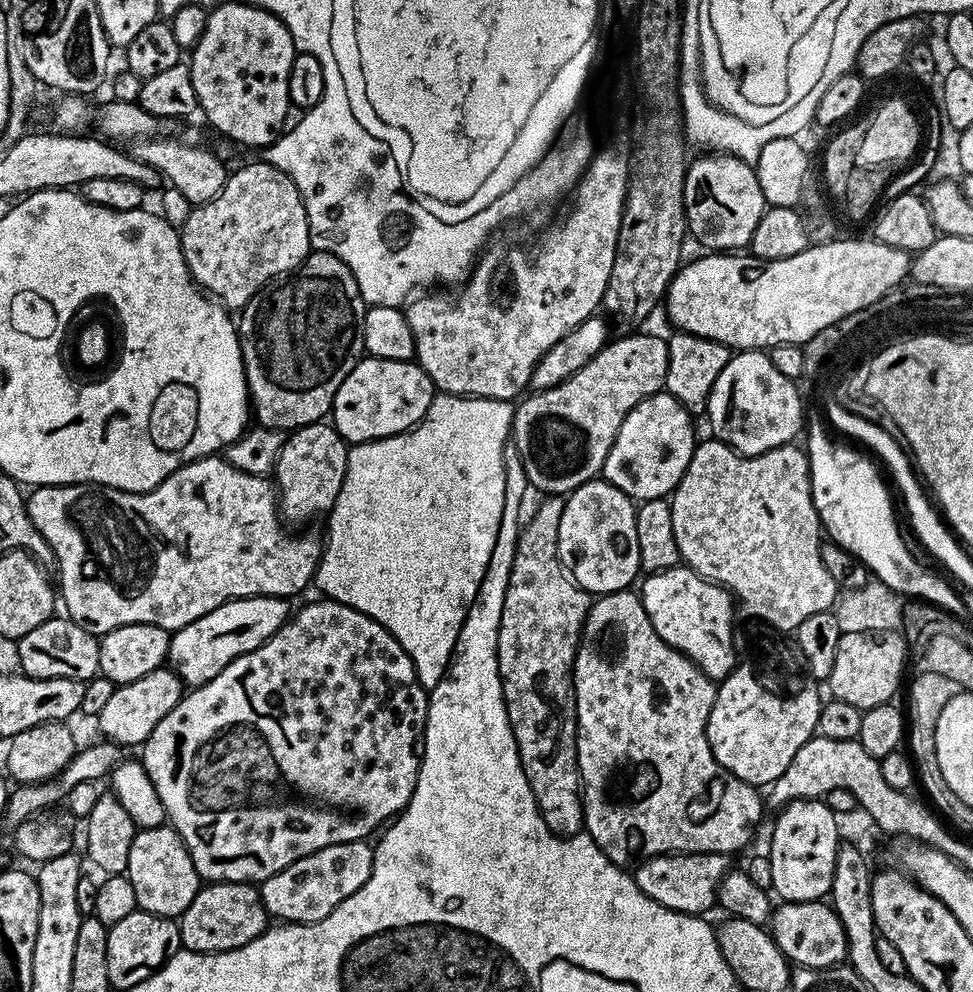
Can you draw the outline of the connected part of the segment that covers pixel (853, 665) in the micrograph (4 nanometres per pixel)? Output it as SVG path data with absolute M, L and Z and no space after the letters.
M863 632L843 634L838 642L838 654L834 657L834 670L826 682L831 699L850 702L867 710L879 704L889 703L900 688L900 675L904 672L904 647L906 641L900 632Z

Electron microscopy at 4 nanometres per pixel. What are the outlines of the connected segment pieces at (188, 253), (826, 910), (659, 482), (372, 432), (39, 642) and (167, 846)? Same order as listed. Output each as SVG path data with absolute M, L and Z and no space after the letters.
M261 162L261 164L244 164L237 172L233 171L229 175L228 180L222 186L214 199L205 204L197 204L191 209L192 213L184 220L184 225L179 225L180 233L180 249L184 255L186 266L190 270L193 280L207 295L215 298L223 307L229 310L239 310L244 307L246 302L250 302L252 295L270 281L277 279L289 272L295 272L296 267L300 265L308 257L308 253L312 248L312 235L308 229L308 219L306 218L306 210L302 198L298 194L298 186L294 186L294 182L282 170L278 170L273 164Z
M824 900L777 903L770 921L774 942L793 965L801 968L835 968L848 958L848 938L838 914Z
M667 391L646 398L626 414L614 446L604 463L603 479L632 497L633 501L663 500L676 491L678 482L690 466L697 440L693 432L693 417Z
M361 358L346 374L346 382L334 394L330 423L349 445L381 440L399 432L407 432L420 423L434 395L430 377L412 360Z
M53 618L42 622L42 626L34 626L30 634L18 641L18 654L21 656L23 675L32 676L36 680L50 678L70 678L71 680L93 679L99 673L98 650L100 641L91 636L82 626L67 618Z
M171 826L142 828L137 831L130 846L130 862L126 875L130 886L134 886L137 909L155 916L178 918L184 913L186 906L194 902L202 887L184 839Z

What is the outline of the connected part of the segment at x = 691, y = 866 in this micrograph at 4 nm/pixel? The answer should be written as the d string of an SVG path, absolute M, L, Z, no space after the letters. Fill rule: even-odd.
M669 852L667 856L649 856L634 868L636 884L654 902L666 906L675 912L684 912L687 916L708 914L716 904L716 891L722 878L730 870L729 857L722 852Z

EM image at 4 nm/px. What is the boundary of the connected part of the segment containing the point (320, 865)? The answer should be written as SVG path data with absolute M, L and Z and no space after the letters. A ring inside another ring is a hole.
M362 839L331 844L298 858L298 862L263 880L259 885L260 897L269 917L276 919L277 916L277 921L290 924L313 924L326 918L334 906L346 902L354 890L362 890L366 878L370 878L374 848L368 843Z

